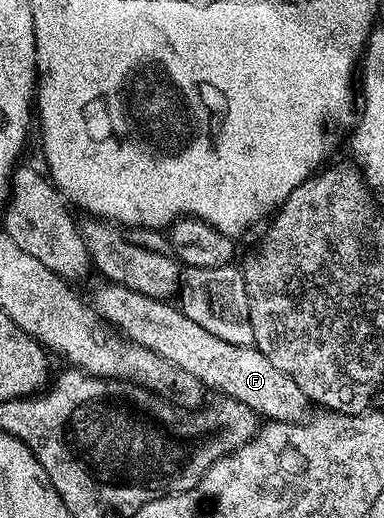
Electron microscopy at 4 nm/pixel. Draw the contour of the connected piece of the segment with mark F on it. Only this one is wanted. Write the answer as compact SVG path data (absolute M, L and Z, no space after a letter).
M106 281L100 284L95 291L95 300L93 300L95 314L103 320L106 326L114 329L129 342L141 345L165 357L165 361L173 361L173 365L185 369L185 373L193 373L193 377L197 377L206 388L213 387L219 391L217 393L220 396L235 399L241 405L249 405L249 409L253 409L255 414L264 420L273 423L302 423L308 418L309 401L305 393L301 393L297 381L293 381L289 373L281 373L281 369L277 369L277 365L272 365L269 357L265 357L265 353L258 351L255 346L229 345L229 341L221 341L221 337L213 337L213 333L201 329L197 321L185 317L185 313L179 310L174 302L145 297L145 293L125 289L125 285Z

